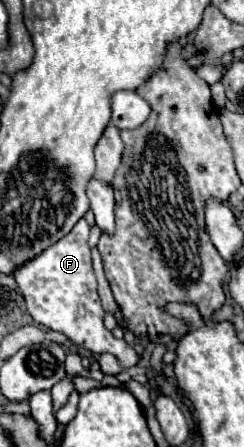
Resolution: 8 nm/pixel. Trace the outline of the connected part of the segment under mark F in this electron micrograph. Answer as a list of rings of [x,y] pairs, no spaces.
[[[80,219],[66,237],[62,237],[56,245],[40,253],[40,257],[28,261],[24,269],[18,269],[16,283],[26,299],[28,313],[36,323],[50,327],[52,331],[64,333],[72,343],[88,349],[90,353],[96,355],[112,353],[120,359],[122,367],[132,367],[138,363],[138,353],[130,345],[126,345],[124,339],[116,339],[104,327],[106,311],[102,309],[96,291],[96,277],[90,261],[88,233],[90,233],[90,225],[86,223],[86,219]]]

